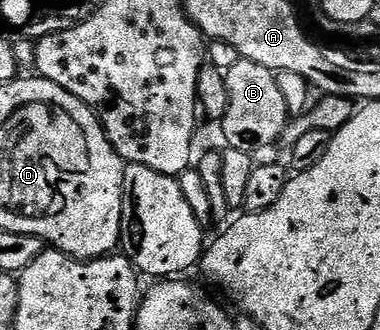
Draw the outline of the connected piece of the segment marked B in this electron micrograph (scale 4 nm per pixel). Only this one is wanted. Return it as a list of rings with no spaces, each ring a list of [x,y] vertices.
[[[239,58],[238,63],[232,65],[232,69],[228,69],[224,74],[228,85],[228,109],[224,118],[220,120],[220,127],[222,127],[223,137],[226,138],[225,146],[259,153],[258,151],[272,146],[274,142],[277,144],[282,134],[285,133],[286,124],[291,118],[290,110],[284,105],[284,97],[280,94],[277,74],[269,71],[264,65],[256,65],[256,61],[248,61],[244,58]]]

